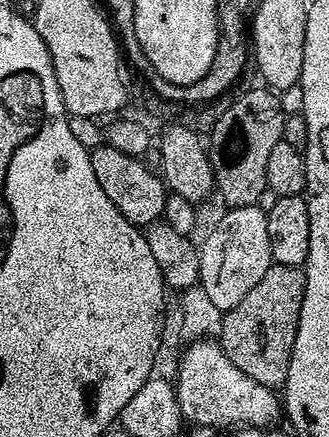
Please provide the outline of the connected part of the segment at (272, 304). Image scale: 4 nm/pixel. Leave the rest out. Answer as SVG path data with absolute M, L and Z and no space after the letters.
M272 264L267 275L243 295L243 300L235 303L235 307L224 310L221 319L219 344L227 359L243 371L243 375L251 375L255 383L263 383L271 390L284 386L287 379L287 367L291 363L291 347L295 347L295 335L299 331L299 311L303 311L303 295L305 294L305 270L296 265Z

